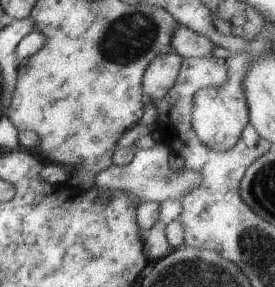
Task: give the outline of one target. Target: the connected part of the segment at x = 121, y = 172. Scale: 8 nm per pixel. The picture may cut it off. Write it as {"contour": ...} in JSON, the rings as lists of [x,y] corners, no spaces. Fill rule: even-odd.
{"contour":[[[157,143],[154,147],[148,149],[137,149],[134,159],[128,165],[117,166],[112,164],[96,175],[96,183],[102,189],[120,189],[126,191],[140,199],[142,202],[156,201],[162,203],[167,199],[182,199],[182,195],[186,195],[188,191],[198,187],[202,183],[202,175],[190,167],[184,167],[174,170],[170,167],[168,155],[171,152],[167,143]]]}

